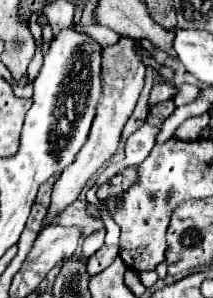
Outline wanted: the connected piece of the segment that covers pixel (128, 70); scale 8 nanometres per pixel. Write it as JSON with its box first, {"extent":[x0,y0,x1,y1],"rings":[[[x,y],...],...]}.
{"extent":[41,36,145,228],"rings":[[[123,36],[115,46],[103,48],[103,98],[97,106],[97,116],[93,120],[93,126],[91,126],[85,146],[77,154],[77,160],[67,170],[63,170],[63,174],[57,178],[57,182],[53,186],[53,194],[51,194],[51,206],[49,206],[47,216],[41,220],[41,228],[49,226],[57,218],[57,214],[61,214],[69,204],[73,204],[77,200],[79,192],[83,190],[83,186],[115,154],[119,140],[121,140],[121,130],[123,130],[127,118],[131,116],[135,102],[143,90],[143,76],[145,76],[145,66],[137,54],[135,40]]]}

